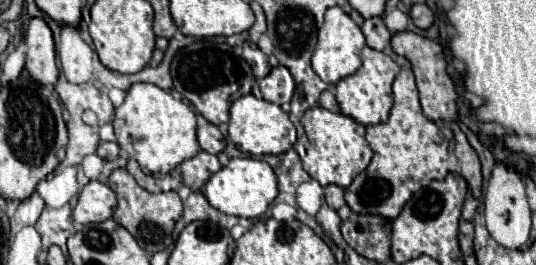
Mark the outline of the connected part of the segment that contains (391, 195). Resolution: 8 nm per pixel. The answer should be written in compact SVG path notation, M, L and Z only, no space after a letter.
M395 56L401 72L393 84L395 104L385 124L367 126L367 142L373 150L373 160L349 188L345 188L345 200L355 214L375 214L393 220L403 210L403 204L413 196L413 190L425 188L433 180L445 180L447 174L459 174L467 180L475 198L481 198L483 178L481 164L469 142L463 142L463 132L457 122L433 122L423 116L411 72L409 60Z

